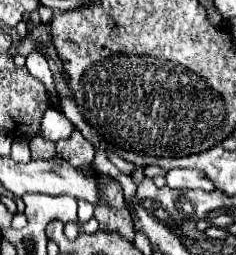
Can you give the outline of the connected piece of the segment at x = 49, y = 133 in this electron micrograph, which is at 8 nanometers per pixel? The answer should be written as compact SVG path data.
M50 107L46 113L44 113L44 119L42 119L42 137L44 139L50 139L50 141L60 141L60 139L68 139L70 133L72 133L74 123L70 123L62 111L58 111L56 107Z

